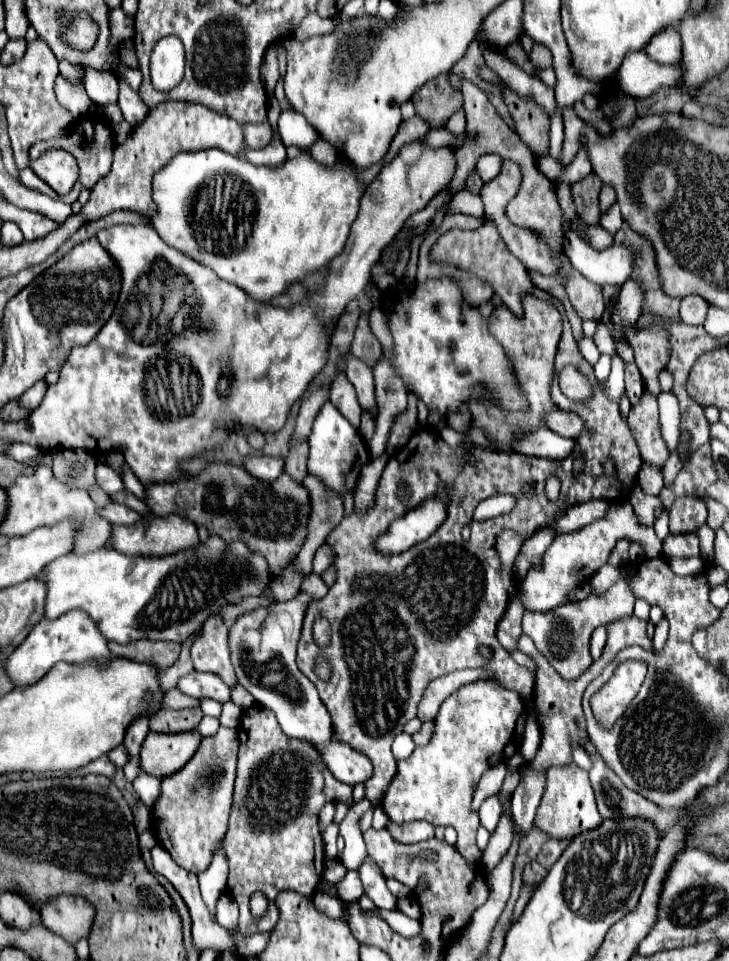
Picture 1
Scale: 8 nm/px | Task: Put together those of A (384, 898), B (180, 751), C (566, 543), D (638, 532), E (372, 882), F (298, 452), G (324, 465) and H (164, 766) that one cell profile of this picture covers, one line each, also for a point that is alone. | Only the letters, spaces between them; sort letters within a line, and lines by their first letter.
A E
B H
C D
F
G

